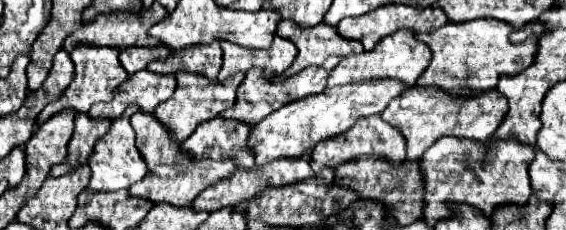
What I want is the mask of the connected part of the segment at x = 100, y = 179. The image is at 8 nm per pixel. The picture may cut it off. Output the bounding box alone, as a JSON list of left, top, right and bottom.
[89,107,147,191]

